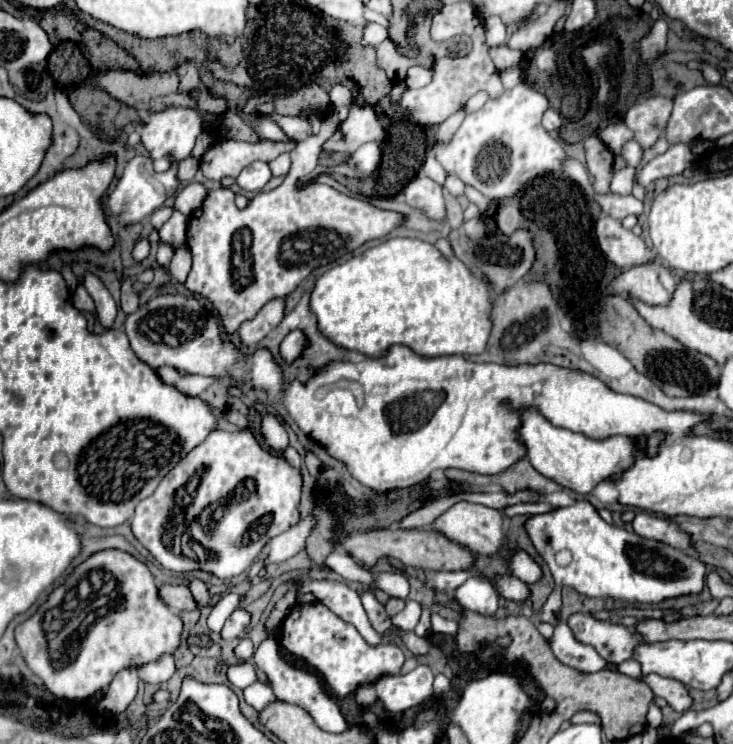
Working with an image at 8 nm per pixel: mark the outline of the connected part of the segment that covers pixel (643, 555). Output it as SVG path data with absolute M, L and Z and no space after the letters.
M590 502L532 516L526 530L546 560L558 586L570 586L590 598L614 598L618 602L658 604L704 590L706 564L670 544L642 538L626 528L606 524Z

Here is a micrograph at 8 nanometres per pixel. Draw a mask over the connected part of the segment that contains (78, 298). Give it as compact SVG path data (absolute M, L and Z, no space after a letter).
M78 284L78 288L74 290L74 304L76 308L82 308L82 310L94 310L94 300L90 298L90 294L82 284Z

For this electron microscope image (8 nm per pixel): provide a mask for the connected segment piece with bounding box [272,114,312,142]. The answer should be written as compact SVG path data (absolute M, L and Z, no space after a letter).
M272 114L272 118L280 124L280 128L286 132L286 136L296 142L306 140L312 134L310 122L306 118L292 118L292 116L278 116L278 114Z

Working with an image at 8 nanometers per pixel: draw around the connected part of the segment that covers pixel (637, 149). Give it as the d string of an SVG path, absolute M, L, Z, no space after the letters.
M630 140L624 148L622 148L622 152L620 152L620 156L630 164L630 166L638 166L640 164L640 160L642 160L642 146L638 144L638 142L634 142L634 140Z

